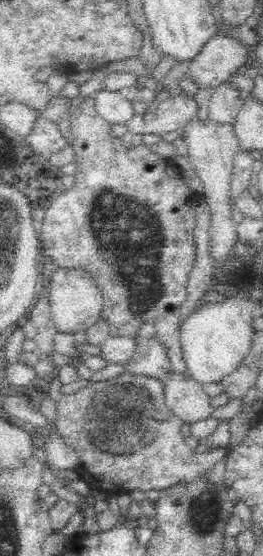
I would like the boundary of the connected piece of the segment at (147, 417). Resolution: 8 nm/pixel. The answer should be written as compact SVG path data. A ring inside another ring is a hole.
M123 372L109 380L93 382L77 390L75 394L61 394L61 382L53 380L47 396L57 406L55 424L59 434L79 454L79 466L75 472L79 474L81 480L85 480L91 486L93 492L105 492L107 496L121 496L121 494L131 494L133 490L143 490L143 492L163 490L179 480L189 480L199 476L201 472L213 470L215 462L225 454L225 450L197 454L185 444L185 438L181 434L183 420L171 414L169 406L165 404L161 382L149 376L133 376Z

